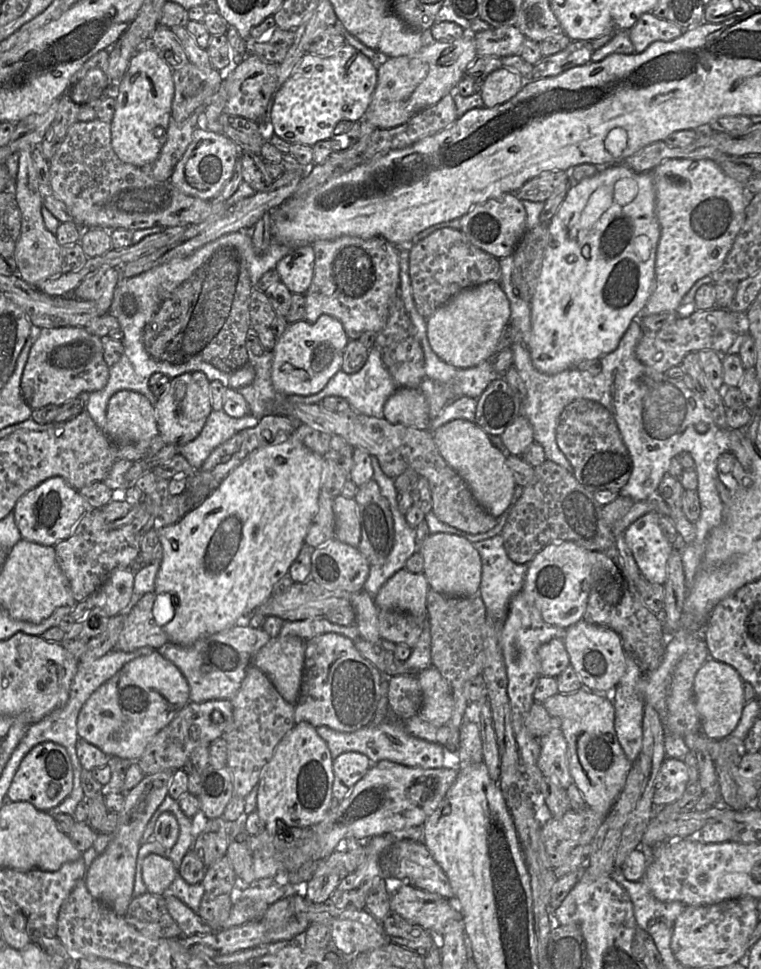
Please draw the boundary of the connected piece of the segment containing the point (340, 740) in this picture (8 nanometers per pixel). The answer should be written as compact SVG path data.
M391 716L379 724L368 725L352 733L336 731L324 725L316 729L327 743L333 760L343 753L354 751L366 755L372 764L388 760L412 768L438 769L443 767L445 749L443 746L412 736L401 722Z

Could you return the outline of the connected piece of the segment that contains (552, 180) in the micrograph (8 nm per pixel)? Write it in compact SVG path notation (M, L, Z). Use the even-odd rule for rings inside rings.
M547 171L547 172L543 172L542 174L534 178L529 179L514 192L508 192L508 193L515 193L515 195L520 200L528 200L533 202L545 202L558 189L560 185L569 184L569 181L570 181L570 174L567 171Z

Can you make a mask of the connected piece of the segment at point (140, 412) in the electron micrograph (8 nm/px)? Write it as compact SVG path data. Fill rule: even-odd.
M116 392L108 401L105 433L117 445L150 441L159 434L155 407L138 392Z

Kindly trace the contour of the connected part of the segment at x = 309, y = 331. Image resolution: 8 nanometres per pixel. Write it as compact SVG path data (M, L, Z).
M321 315L313 324L305 320L288 324L272 351L271 379L274 389L284 396L310 396L320 392L341 369L348 341L342 323L330 315Z

